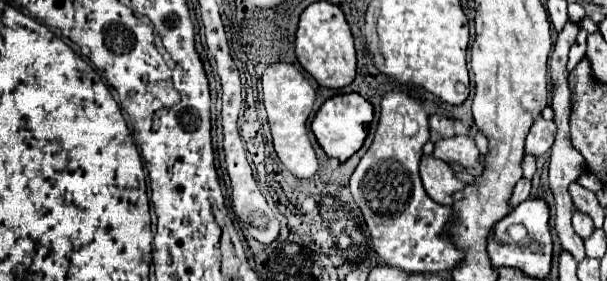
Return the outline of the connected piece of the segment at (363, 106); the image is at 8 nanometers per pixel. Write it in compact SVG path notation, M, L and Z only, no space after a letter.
M335 94L319 108L317 116L313 118L311 130L327 156L345 162L363 146L363 140L367 136L367 124L371 120L373 120L373 106L369 100L365 100L359 94Z

